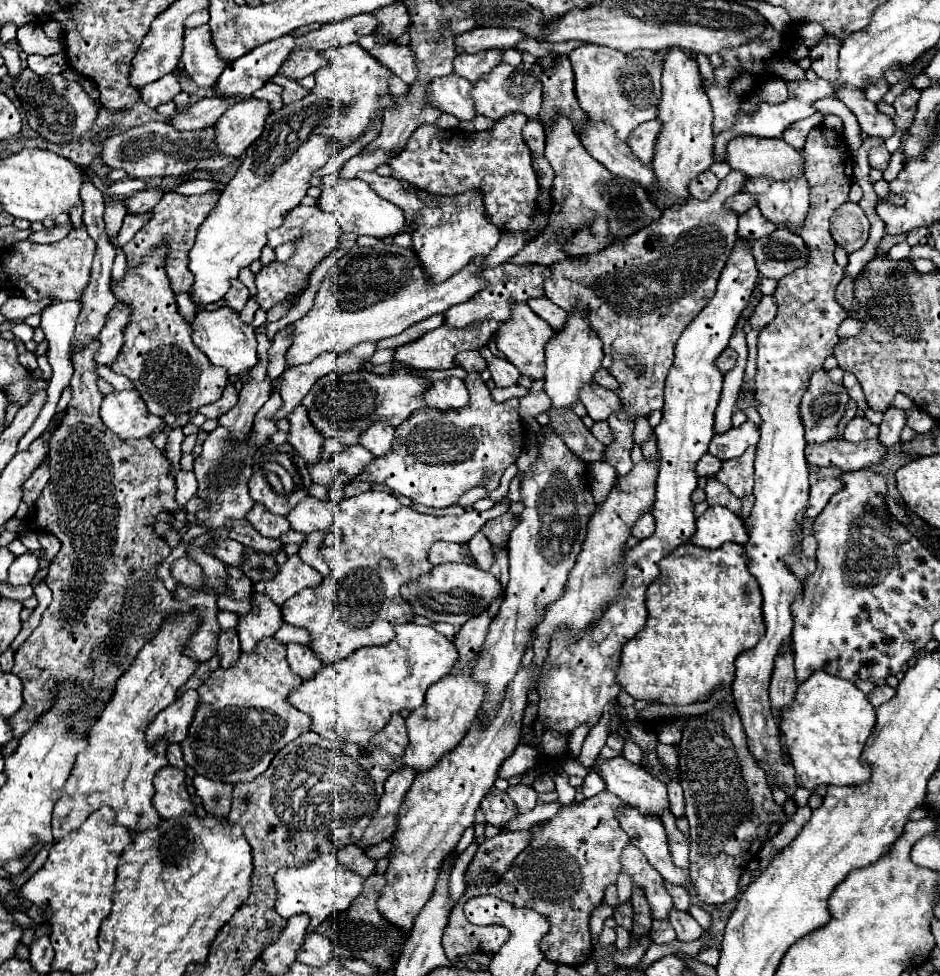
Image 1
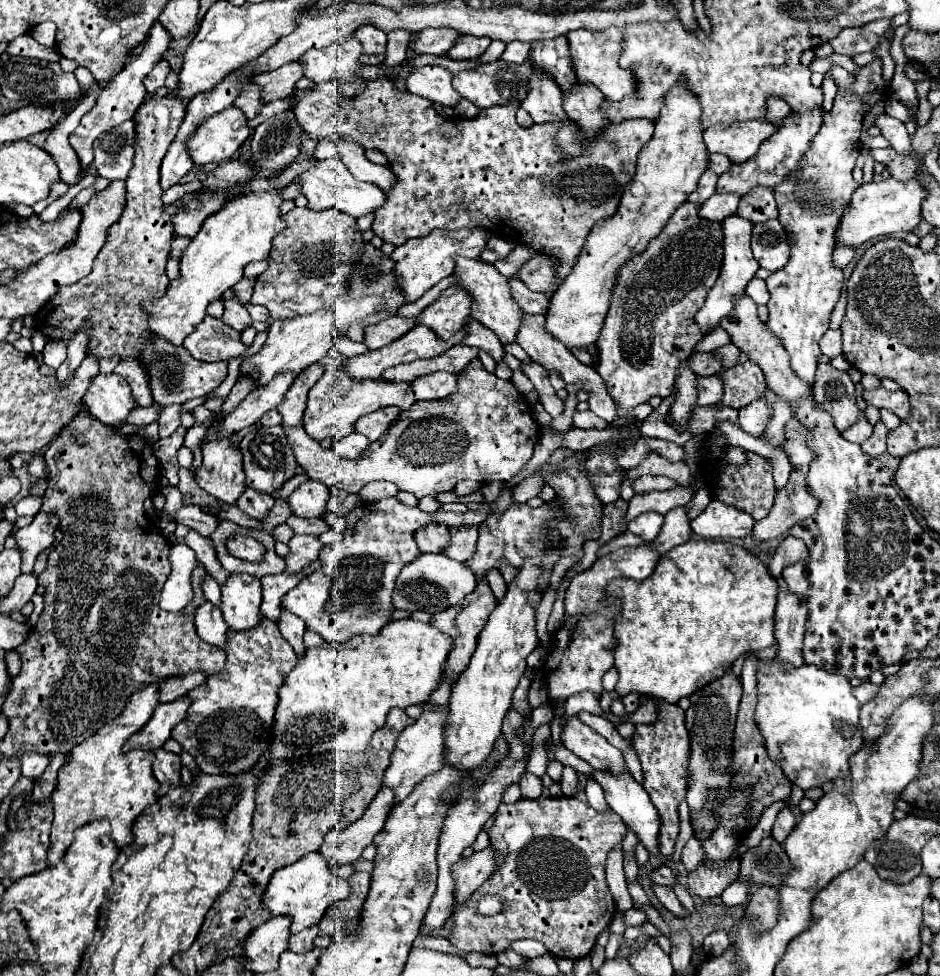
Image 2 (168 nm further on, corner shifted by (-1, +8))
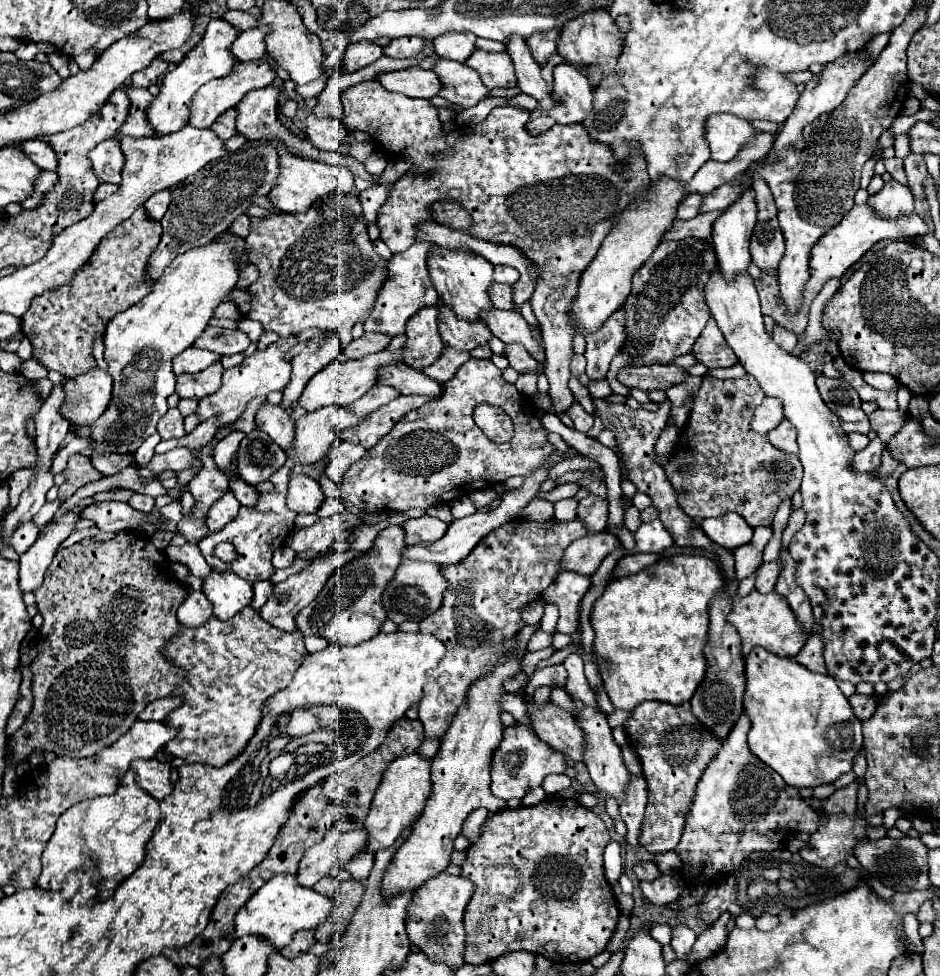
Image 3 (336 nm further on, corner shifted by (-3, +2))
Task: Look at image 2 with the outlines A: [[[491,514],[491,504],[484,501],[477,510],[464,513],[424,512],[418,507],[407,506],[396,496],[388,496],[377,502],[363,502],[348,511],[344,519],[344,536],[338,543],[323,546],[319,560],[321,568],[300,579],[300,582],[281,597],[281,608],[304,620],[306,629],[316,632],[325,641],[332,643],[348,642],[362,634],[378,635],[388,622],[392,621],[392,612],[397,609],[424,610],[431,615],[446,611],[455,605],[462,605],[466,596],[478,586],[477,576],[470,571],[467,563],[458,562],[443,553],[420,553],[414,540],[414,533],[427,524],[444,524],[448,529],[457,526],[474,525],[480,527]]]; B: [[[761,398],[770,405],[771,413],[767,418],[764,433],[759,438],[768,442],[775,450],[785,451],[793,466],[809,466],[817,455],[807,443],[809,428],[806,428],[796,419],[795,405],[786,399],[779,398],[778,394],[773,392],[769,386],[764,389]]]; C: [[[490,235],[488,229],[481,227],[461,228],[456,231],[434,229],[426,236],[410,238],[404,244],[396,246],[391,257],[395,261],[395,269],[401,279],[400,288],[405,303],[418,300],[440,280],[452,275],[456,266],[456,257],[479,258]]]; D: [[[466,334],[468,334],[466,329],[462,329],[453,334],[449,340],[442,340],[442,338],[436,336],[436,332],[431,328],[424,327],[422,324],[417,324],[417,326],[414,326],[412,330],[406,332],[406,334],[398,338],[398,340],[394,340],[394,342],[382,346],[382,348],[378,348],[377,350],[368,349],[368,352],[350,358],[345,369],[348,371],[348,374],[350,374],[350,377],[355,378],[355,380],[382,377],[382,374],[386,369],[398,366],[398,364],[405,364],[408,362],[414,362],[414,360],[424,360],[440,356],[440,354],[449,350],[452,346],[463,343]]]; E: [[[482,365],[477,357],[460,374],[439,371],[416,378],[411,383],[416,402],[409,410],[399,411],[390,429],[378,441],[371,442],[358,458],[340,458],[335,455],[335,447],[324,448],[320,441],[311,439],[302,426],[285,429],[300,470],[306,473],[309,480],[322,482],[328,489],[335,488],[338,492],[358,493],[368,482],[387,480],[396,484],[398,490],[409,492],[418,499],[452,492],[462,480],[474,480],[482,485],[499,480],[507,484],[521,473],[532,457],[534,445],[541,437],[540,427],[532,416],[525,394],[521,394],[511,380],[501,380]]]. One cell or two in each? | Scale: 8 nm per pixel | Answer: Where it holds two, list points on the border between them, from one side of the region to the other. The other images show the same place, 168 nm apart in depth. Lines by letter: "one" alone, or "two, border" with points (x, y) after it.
A: two, border (421, 553), (412, 559), (395, 579), (391, 600), (395, 608)
B: two, border (795, 419), (792, 418), (785, 426), (784, 450)
C: one
D: one
E: two, border (457, 374), (457, 390), (453, 393), (439, 399), (416, 401)

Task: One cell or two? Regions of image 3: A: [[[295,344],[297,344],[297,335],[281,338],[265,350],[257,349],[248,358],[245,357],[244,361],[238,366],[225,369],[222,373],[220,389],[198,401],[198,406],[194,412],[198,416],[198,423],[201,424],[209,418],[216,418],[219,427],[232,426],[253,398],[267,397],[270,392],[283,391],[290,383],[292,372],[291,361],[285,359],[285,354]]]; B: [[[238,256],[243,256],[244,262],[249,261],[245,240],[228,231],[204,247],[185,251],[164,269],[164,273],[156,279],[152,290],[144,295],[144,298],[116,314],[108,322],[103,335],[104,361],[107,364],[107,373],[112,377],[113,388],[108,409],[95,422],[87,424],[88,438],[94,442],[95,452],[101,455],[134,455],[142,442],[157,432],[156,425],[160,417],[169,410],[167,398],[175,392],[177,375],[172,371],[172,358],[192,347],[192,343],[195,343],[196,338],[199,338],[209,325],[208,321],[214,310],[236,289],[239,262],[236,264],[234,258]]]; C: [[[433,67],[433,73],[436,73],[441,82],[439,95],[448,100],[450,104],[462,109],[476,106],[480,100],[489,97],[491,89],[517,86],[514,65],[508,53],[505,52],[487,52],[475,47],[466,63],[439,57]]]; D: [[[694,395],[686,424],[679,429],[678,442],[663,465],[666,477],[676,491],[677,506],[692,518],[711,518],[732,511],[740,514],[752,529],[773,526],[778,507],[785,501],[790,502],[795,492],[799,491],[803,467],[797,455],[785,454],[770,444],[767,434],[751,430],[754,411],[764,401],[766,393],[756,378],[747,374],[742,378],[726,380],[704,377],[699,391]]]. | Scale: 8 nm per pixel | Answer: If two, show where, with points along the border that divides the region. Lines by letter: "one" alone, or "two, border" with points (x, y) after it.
A: one
B: one
C: two, border (464, 63), (471, 67), (478, 74), (479, 79), (490, 89)
D: one

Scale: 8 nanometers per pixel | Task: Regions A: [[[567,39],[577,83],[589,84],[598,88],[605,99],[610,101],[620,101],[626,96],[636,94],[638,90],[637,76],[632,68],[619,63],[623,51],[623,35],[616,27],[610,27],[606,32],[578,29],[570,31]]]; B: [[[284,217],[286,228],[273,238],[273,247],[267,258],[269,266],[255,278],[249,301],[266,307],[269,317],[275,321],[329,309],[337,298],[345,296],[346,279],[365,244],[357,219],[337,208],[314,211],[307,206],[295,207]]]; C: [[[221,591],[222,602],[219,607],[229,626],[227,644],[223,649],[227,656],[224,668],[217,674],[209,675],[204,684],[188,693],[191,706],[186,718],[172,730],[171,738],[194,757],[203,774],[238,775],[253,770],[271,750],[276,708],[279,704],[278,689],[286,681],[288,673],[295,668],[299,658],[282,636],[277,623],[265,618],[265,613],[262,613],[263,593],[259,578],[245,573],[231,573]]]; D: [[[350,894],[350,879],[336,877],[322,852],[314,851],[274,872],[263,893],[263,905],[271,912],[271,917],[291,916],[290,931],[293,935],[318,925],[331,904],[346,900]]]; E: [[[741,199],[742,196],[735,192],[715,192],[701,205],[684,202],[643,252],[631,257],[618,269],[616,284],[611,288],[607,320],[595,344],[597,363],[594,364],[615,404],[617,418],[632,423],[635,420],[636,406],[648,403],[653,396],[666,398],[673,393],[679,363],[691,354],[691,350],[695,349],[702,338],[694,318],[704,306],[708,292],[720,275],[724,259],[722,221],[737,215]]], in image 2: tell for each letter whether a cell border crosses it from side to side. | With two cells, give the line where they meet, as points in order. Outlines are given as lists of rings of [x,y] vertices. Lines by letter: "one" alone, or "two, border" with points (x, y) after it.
A: one
B: one
C: two, border (264, 616), (259, 623), (249, 629), (229, 630)
D: one
E: two, border (701, 205), (698, 214), (702, 218), (716, 220), (721, 223)

